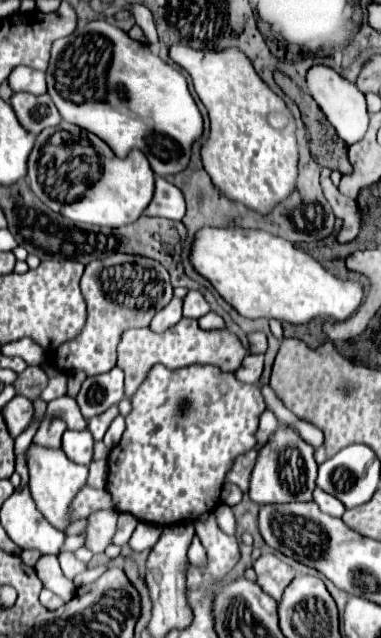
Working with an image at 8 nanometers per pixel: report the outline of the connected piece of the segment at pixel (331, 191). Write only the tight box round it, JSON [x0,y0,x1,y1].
[320,168,360,244]

